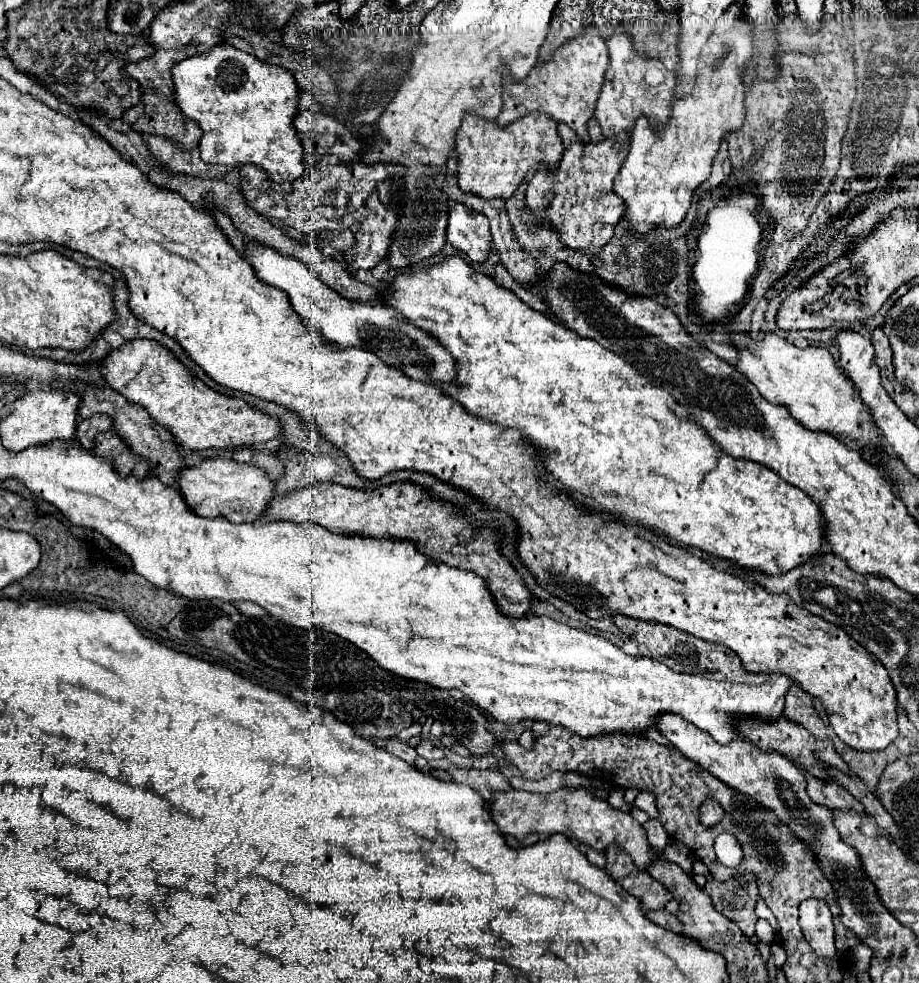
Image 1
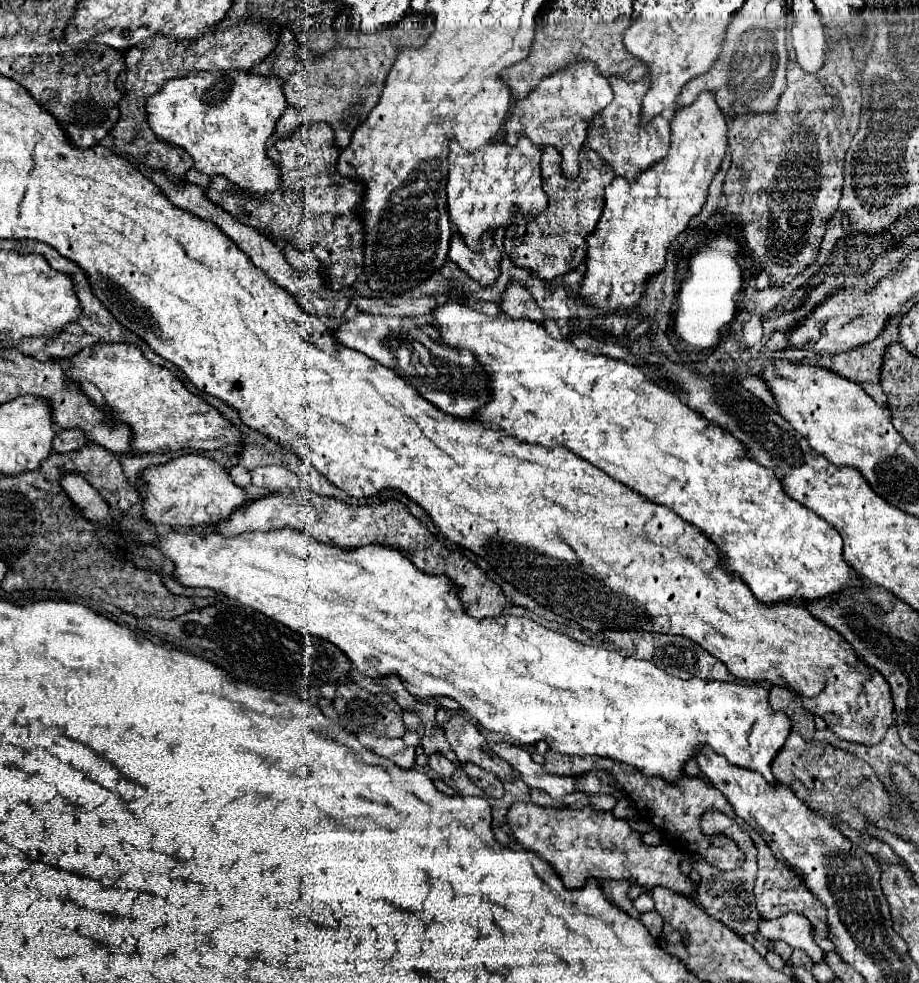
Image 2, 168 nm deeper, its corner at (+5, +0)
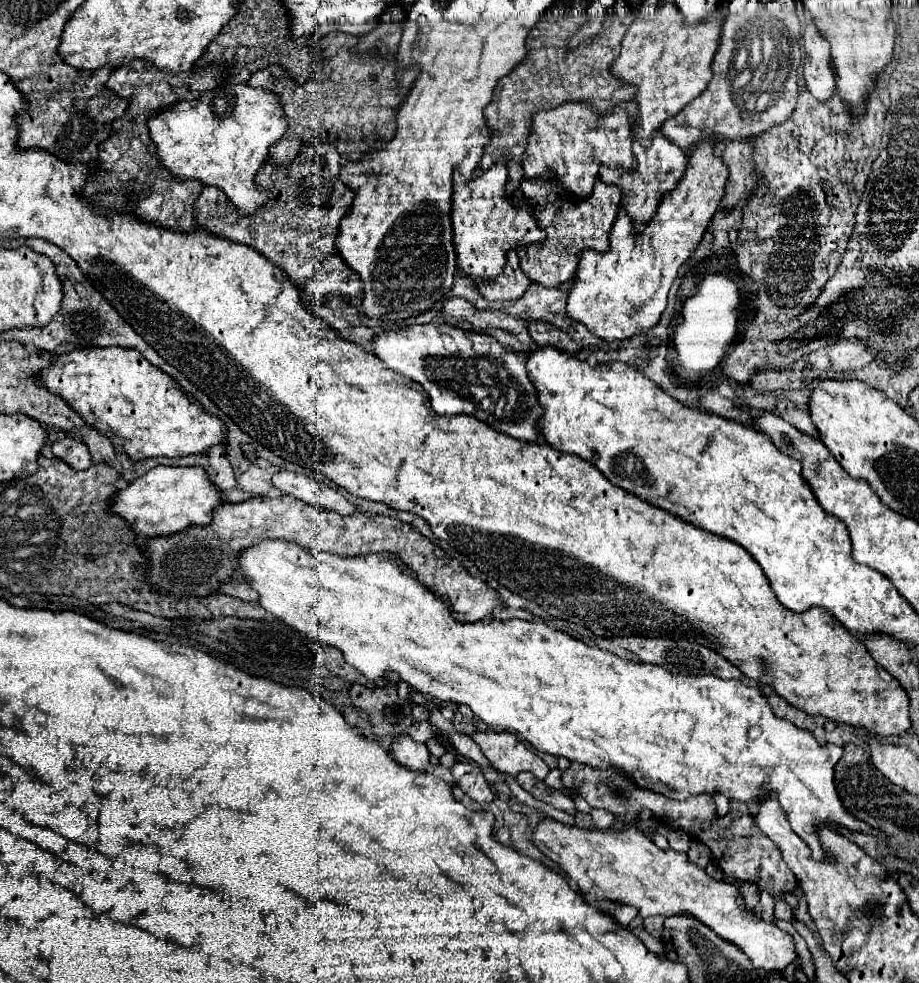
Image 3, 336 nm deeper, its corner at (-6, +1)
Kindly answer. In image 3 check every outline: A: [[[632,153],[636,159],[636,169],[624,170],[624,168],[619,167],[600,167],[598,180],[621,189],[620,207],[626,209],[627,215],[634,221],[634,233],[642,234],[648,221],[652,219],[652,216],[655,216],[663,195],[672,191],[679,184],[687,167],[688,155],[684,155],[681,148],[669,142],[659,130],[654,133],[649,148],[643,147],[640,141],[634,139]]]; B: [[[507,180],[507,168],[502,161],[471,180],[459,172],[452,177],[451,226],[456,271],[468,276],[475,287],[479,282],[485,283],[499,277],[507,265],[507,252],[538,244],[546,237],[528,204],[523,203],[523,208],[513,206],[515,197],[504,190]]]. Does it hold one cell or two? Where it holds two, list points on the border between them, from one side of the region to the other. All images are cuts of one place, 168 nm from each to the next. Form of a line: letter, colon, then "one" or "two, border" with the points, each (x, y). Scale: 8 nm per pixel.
A: one
B: one

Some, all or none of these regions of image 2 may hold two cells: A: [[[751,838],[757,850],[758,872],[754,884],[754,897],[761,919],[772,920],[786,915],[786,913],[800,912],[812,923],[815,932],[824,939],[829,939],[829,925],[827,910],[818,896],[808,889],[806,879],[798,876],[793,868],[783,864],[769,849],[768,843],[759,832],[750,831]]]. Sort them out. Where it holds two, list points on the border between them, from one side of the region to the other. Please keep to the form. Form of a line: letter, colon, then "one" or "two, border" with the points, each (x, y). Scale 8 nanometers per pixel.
A: one

